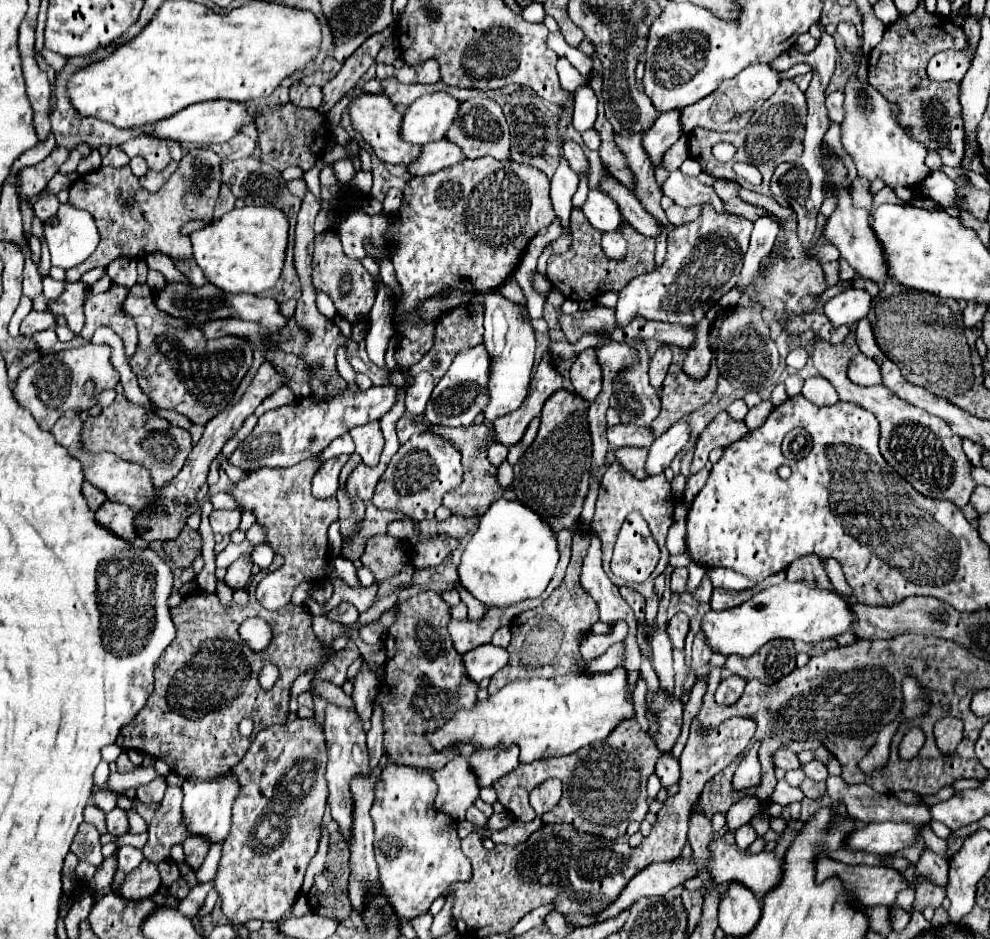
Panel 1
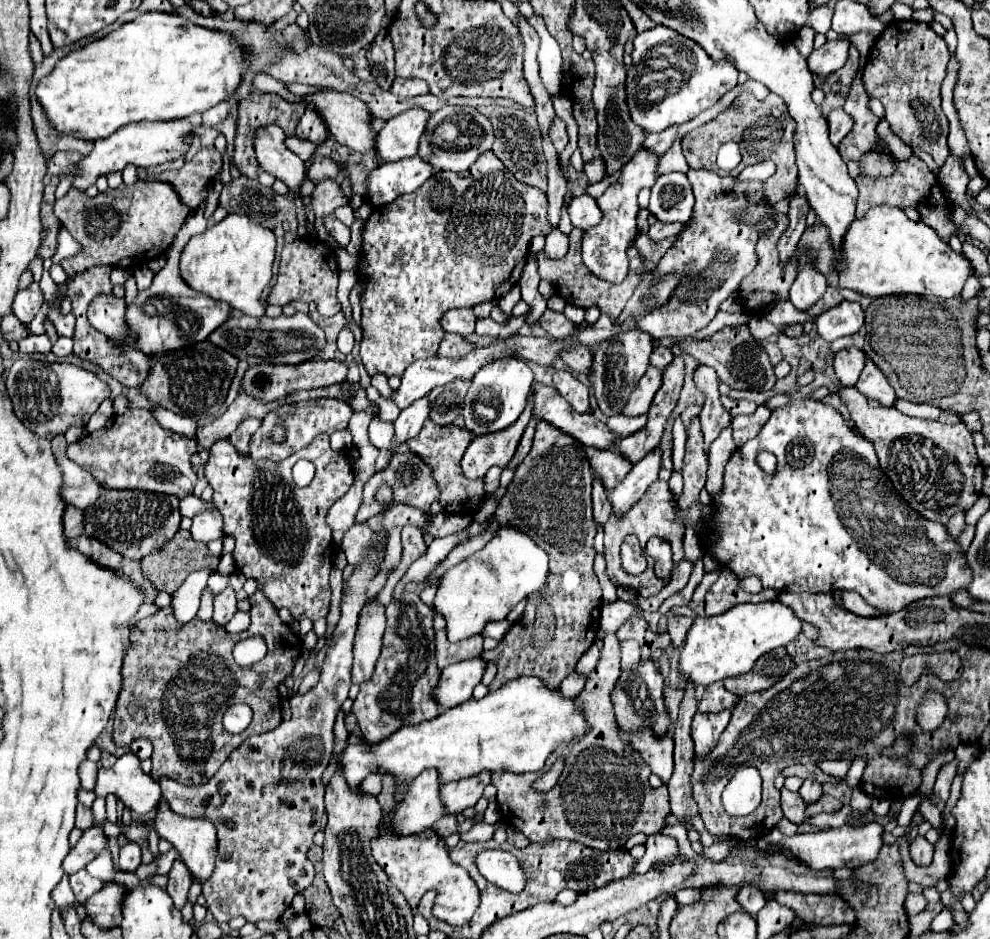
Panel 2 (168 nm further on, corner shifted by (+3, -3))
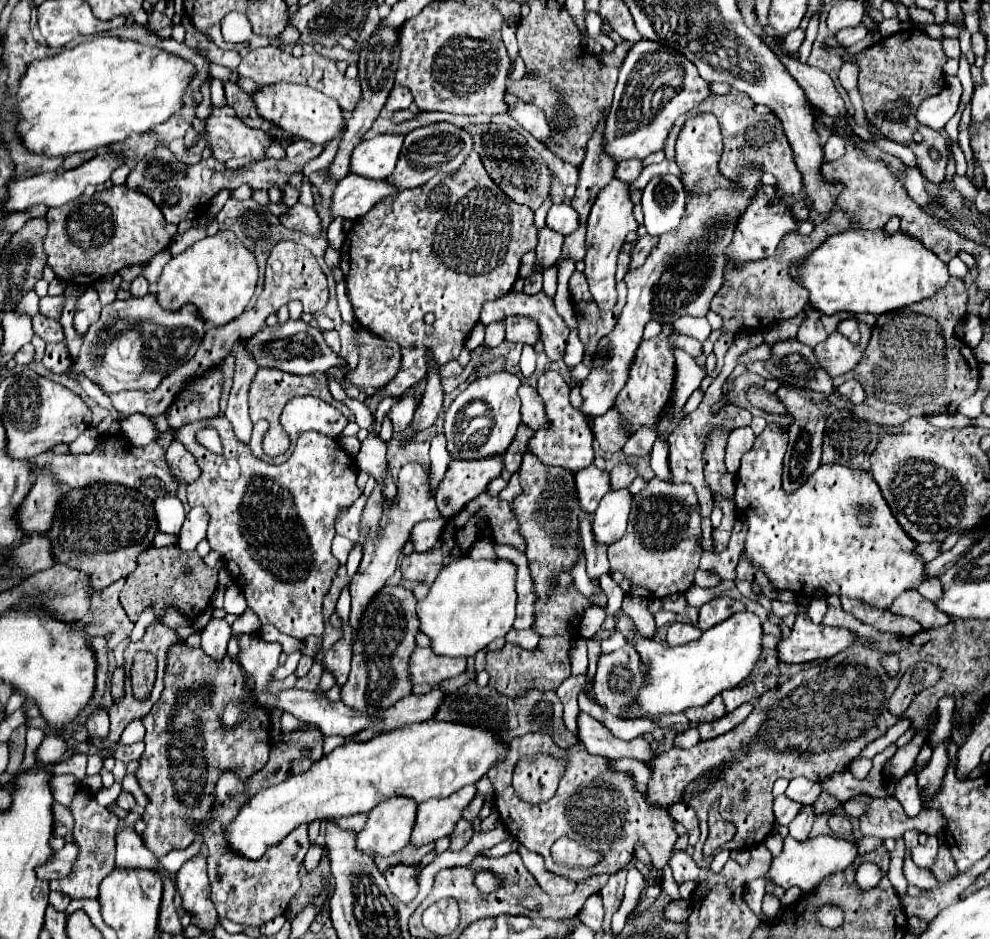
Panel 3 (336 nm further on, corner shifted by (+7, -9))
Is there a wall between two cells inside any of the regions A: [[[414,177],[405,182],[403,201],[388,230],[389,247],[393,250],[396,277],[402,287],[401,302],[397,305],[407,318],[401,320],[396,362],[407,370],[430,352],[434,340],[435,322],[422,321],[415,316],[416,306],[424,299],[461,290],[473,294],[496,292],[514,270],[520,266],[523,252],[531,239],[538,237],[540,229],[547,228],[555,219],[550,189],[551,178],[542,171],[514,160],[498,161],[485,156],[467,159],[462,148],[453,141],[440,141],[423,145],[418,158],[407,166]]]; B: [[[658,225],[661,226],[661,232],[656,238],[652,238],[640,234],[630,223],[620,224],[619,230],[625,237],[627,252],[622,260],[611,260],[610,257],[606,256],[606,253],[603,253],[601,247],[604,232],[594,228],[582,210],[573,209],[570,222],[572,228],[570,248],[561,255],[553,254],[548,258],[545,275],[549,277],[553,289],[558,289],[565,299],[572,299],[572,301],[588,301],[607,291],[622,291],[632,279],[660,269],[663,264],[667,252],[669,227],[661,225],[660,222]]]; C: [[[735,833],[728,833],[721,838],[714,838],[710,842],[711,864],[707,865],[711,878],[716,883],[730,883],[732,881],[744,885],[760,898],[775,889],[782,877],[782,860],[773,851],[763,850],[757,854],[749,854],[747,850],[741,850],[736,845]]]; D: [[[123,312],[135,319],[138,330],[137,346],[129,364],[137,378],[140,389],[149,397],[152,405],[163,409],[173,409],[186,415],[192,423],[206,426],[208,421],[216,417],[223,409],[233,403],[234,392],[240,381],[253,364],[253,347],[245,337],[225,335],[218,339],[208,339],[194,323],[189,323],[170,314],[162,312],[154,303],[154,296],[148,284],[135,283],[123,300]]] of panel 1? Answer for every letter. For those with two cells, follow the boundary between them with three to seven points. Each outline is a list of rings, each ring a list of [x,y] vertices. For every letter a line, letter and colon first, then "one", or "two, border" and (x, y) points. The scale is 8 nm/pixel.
A: two, border (466, 159), (464, 158), (446, 168), (440, 168), (435, 172), (414, 176)
B: two, border (655, 238), (654, 253), (655, 268)
C: one
D: one

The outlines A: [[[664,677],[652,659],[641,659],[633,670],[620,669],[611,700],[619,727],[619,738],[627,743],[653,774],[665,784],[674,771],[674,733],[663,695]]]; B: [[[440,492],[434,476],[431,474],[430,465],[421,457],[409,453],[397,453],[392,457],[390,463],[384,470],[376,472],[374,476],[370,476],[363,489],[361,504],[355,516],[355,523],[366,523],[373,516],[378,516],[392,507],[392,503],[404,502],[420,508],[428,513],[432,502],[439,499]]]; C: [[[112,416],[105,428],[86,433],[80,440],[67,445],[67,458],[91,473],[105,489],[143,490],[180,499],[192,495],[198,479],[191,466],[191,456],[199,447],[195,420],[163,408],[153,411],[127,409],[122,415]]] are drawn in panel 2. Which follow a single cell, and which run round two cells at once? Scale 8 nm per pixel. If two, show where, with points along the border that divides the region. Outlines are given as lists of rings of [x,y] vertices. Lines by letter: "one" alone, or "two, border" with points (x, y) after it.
A: two, border (619, 728), (637, 730), (647, 726), (656, 734), (672, 731)
B: two, border (395, 501), (391, 487), (383, 482), (375, 490), (374, 494), (374, 499), (381, 511)
C: two, border (153, 411), (154, 418), (161, 425), (195, 439)

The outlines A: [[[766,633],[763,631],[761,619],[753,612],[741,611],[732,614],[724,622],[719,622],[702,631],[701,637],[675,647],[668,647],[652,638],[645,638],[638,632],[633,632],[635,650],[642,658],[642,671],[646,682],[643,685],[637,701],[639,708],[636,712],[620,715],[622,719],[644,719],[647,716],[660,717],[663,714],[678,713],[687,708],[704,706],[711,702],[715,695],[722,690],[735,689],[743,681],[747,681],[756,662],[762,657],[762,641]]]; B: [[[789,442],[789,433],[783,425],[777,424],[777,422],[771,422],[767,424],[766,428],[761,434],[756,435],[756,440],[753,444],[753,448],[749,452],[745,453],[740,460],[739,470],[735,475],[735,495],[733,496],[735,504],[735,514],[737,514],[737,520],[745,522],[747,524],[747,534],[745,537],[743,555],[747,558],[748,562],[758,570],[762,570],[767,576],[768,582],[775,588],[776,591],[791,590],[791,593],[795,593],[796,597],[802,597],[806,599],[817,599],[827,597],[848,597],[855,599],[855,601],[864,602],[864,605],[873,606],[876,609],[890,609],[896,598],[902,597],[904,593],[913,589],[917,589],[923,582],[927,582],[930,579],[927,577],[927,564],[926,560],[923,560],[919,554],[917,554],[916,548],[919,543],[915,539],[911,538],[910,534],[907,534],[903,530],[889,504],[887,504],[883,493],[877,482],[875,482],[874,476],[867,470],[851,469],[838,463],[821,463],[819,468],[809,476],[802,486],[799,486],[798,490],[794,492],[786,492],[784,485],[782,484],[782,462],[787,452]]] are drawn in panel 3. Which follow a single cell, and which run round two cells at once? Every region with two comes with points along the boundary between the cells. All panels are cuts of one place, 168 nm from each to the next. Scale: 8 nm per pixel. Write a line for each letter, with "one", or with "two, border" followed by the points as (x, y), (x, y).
A: one
B: one

